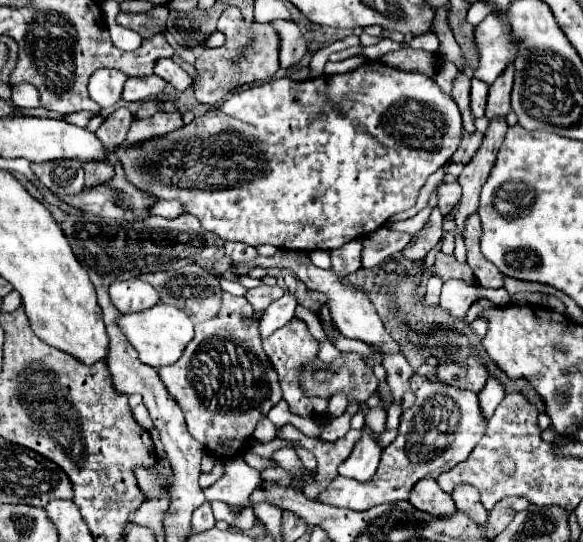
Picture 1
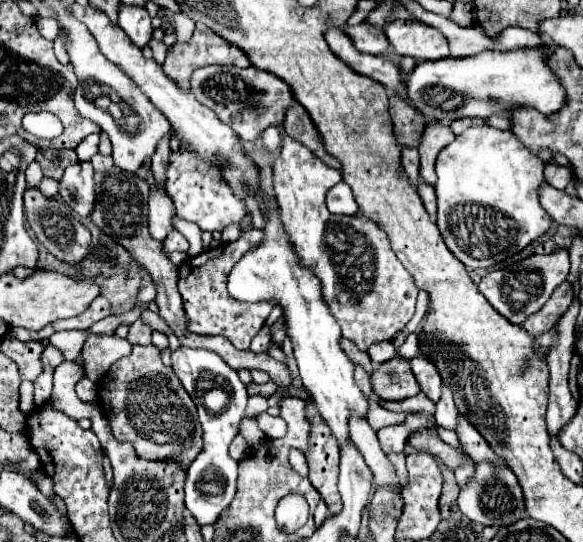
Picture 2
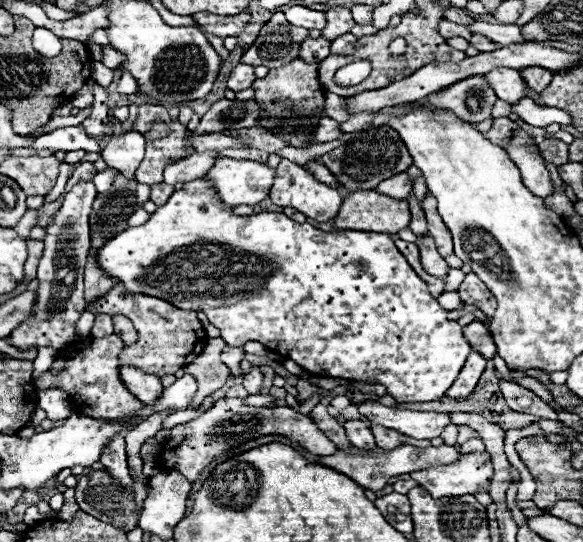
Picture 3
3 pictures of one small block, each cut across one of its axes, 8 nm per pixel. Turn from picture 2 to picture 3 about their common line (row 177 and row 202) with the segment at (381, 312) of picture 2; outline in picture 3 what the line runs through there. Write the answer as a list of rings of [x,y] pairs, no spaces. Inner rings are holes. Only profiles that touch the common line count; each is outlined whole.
[[[282,160],[276,168],[276,176],[274,176],[274,184],[270,188],[270,198],[276,206],[290,206],[302,214],[306,214],[308,218],[314,218],[318,222],[328,222],[330,218],[334,218],[336,210],[342,204],[342,196],[336,188],[318,182],[310,172],[306,172],[302,166],[290,162],[290,160]]]

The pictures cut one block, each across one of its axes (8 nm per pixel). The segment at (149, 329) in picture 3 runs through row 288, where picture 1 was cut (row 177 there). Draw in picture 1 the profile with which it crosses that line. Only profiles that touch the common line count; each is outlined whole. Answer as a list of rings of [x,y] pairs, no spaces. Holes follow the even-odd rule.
[[[120,162],[114,164],[114,170],[116,174],[110,178],[110,182],[106,184],[100,184],[100,186],[92,186],[92,188],[84,188],[80,194],[56,194],[58,200],[62,200],[64,204],[68,206],[74,206],[74,208],[80,208],[84,212],[92,212],[96,216],[104,216],[104,218],[114,218],[114,220],[144,220],[150,216],[150,208],[158,202],[158,198],[152,198],[150,194],[144,194],[142,190],[136,190],[136,186],[132,186],[128,180],[126,180],[126,174],[120,166]]]

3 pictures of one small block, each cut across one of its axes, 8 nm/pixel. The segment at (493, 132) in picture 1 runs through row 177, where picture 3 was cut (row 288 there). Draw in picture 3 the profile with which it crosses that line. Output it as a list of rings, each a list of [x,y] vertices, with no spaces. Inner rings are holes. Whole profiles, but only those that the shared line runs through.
[[[474,272],[466,274],[466,278],[460,284],[458,292],[460,292],[460,298],[462,298],[464,304],[478,306],[488,318],[494,314],[494,310],[496,310],[496,298],[488,290],[488,286],[484,286],[484,282]]]

